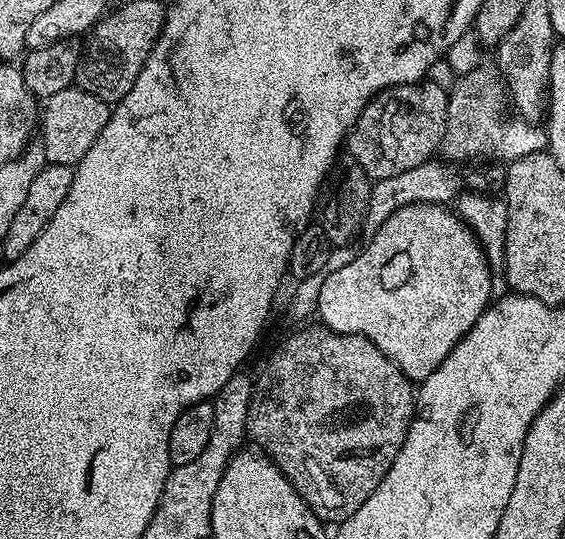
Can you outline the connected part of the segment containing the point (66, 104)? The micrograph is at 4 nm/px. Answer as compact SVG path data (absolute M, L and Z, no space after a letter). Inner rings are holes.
M76 85L62 89L60 93L44 100L43 114L39 119L39 141L45 150L46 164L76 165L87 149L95 145L99 133L103 133L103 125L107 125L110 110L110 104Z

